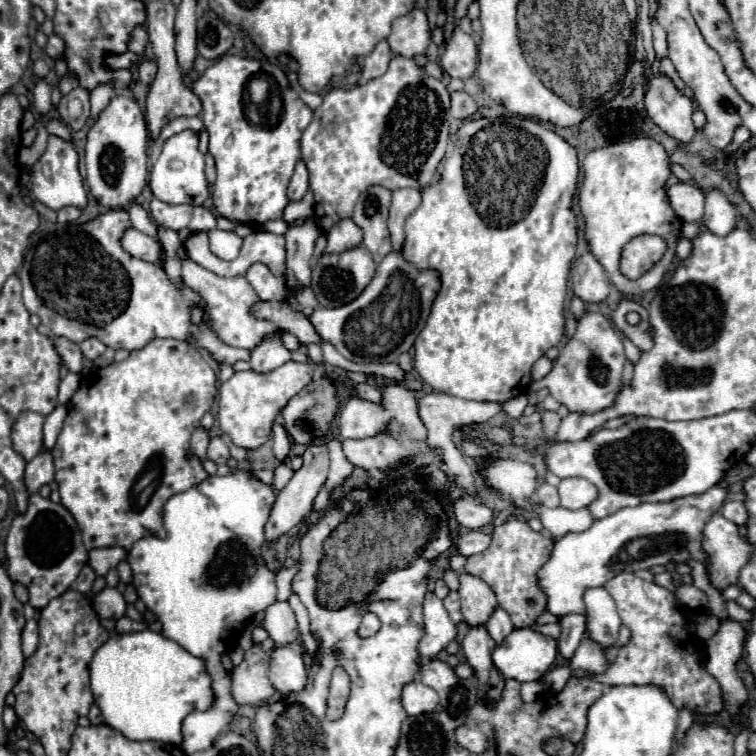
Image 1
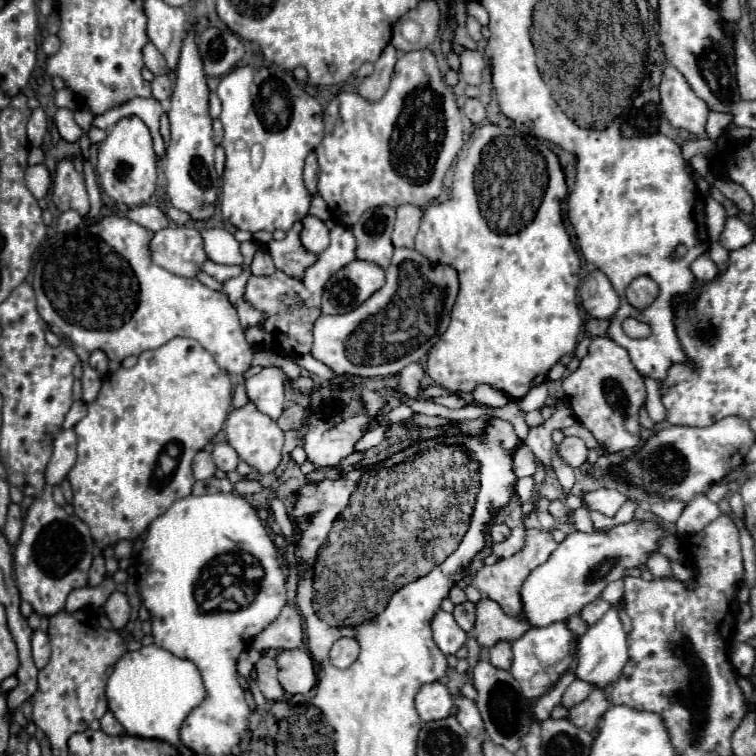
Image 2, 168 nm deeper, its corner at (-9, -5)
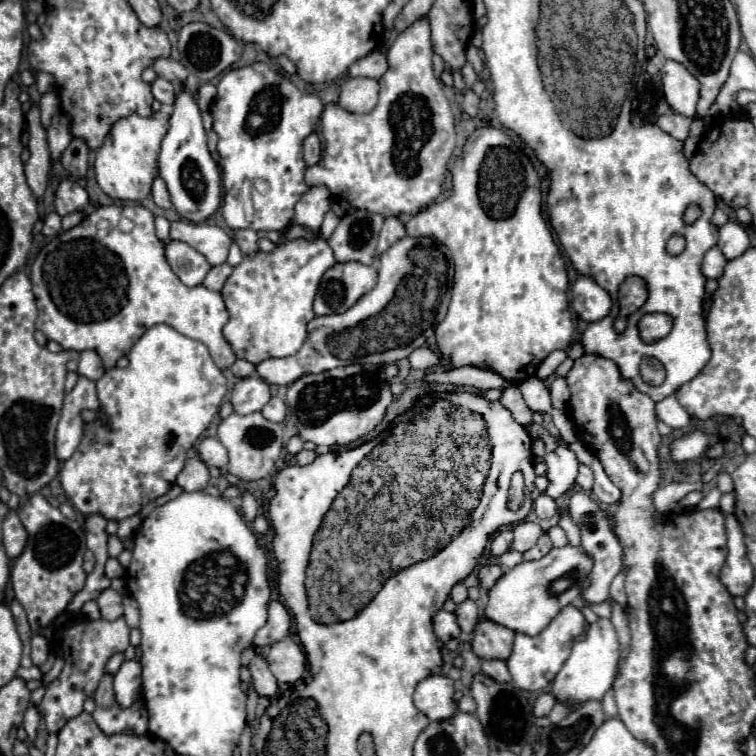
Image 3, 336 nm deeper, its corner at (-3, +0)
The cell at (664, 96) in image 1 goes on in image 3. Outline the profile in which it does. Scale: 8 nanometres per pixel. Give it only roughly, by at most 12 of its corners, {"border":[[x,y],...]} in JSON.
{"border":[[675,60],[661,68],[673,112],[695,118],[699,80]]}

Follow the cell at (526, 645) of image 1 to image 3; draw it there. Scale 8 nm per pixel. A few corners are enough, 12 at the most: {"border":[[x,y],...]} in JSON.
{"border":[[565,606],[535,638],[515,634],[513,684],[543,690],[587,628]]}

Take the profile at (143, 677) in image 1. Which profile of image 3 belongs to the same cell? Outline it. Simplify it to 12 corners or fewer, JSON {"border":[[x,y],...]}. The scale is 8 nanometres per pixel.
{"border":[[125,660],[113,676],[117,702],[127,708],[141,694],[141,666]]}

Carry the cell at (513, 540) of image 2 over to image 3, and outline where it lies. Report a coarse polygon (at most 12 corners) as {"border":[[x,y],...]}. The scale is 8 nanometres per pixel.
{"border":[[533,522],[515,526],[513,550],[527,552],[545,530]]}

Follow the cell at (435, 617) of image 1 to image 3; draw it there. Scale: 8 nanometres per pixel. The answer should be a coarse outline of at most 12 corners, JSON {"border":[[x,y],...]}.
{"border":[[439,610],[433,618],[441,642],[459,638],[455,614]]}

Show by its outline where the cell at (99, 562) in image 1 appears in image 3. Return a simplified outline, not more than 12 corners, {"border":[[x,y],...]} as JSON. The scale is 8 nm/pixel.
{"border":[[141,516],[119,522],[117,536],[121,540],[133,536],[141,524]]}

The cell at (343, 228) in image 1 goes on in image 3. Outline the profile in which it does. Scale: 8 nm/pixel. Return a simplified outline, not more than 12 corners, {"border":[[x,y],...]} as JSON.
{"border":[[323,238],[243,256],[223,336],[259,364],[297,354],[333,264]]}

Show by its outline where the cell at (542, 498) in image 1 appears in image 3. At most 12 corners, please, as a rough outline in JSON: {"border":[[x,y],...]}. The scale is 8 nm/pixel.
{"border":[[539,494],[533,510],[539,518],[557,514],[553,498]]}

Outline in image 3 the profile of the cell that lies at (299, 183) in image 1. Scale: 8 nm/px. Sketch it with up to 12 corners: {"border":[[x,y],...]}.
{"border":[[317,132],[309,134],[303,144],[307,166],[319,162],[321,138]]}

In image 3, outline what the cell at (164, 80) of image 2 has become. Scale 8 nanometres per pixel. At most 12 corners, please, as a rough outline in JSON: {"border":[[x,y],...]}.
{"border":[[165,78],[151,84],[161,104],[173,106],[177,88]]}

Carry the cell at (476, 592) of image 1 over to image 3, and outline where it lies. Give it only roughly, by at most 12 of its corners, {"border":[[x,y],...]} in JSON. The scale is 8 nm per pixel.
{"border":[[481,620],[473,636],[473,652],[507,660],[515,632]]}

